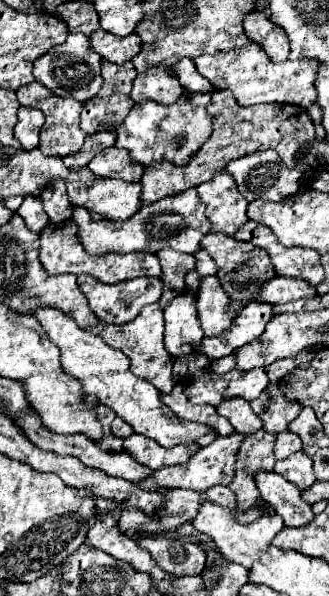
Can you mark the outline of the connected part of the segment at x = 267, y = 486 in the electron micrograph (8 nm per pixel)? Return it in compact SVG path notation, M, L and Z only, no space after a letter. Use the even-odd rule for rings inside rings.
M257 472L255 476L261 498L285 520L287 526L299 528L313 520L311 504L301 500L301 490L275 472Z

